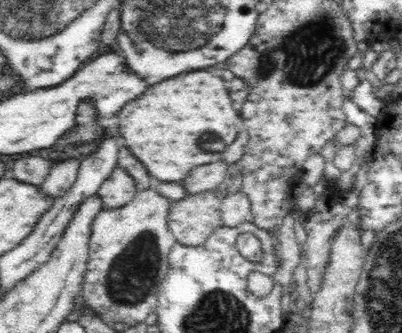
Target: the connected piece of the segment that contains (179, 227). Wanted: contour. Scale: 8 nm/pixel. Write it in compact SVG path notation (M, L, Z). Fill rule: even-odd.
M214 191L187 195L171 202L169 230L177 243L187 246L200 245L221 226L221 198Z

